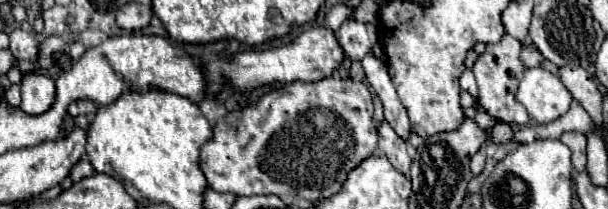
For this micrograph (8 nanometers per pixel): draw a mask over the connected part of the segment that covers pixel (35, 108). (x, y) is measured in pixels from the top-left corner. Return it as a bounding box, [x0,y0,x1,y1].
[21,74,55,116]

